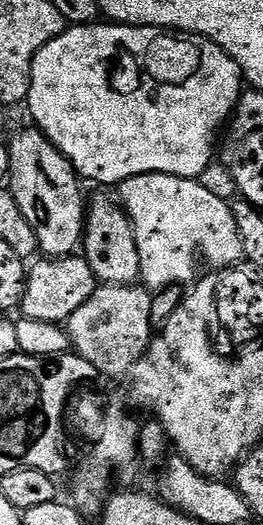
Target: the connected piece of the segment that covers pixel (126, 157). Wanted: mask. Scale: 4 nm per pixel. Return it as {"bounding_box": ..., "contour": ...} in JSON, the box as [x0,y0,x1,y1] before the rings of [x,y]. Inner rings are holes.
{"bounding_box":[26,24,246,187],"contour":[[[100,24],[72,25],[65,28],[62,35],[58,35],[50,43],[46,43],[42,51],[38,51],[32,64],[30,95],[26,102],[26,110],[28,109],[29,115],[36,120],[33,121],[35,128],[48,136],[50,143],[58,147],[58,151],[76,168],[77,174],[85,182],[97,181],[100,184],[97,186],[100,187],[118,187],[126,179],[147,173],[169,173],[175,177],[203,178],[202,175],[207,171],[212,157],[214,161],[218,138],[235,114],[236,104],[240,102],[246,89],[244,75],[240,72],[238,63],[230,59],[230,55],[226,55],[226,51],[222,51],[222,47],[218,47],[209,37],[197,33],[179,33],[176,29],[159,29],[149,25]]]}

